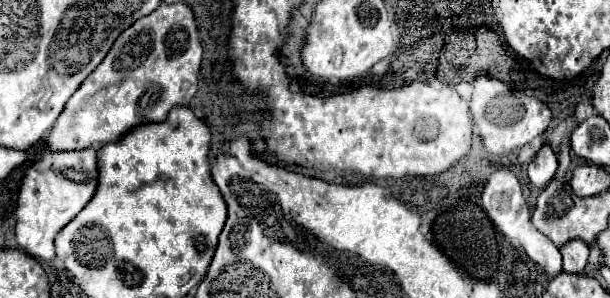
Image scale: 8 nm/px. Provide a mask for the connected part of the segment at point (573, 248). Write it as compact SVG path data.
M569 241L561 247L561 255L565 273L583 273L583 267L587 265L589 247L583 241Z

